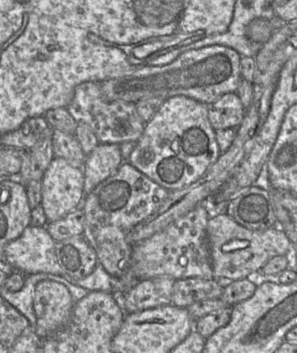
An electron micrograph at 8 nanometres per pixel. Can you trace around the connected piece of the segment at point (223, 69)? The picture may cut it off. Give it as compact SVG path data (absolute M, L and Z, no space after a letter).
M223 45L192 49L180 54L167 65L152 66L147 64L122 77L104 80L100 82L100 89L109 102L136 103L145 98L168 99L181 95L210 105L223 94L237 90L242 78L240 57L237 51Z

